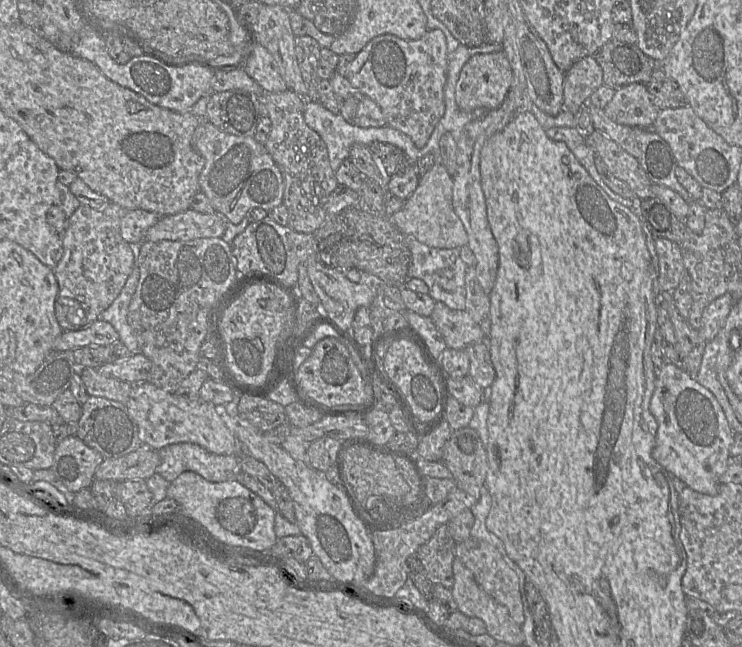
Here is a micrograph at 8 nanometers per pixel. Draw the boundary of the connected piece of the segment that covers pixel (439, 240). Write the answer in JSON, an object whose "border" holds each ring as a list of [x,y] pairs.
{"border":[[[437,159],[431,169],[419,178],[417,188],[405,200],[403,207],[390,219],[405,236],[413,236],[429,247],[452,249],[467,246],[467,232],[453,209],[452,188],[452,177]]]}

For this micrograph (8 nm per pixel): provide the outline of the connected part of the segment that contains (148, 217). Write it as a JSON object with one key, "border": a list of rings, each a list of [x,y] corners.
{"border":[[[142,209],[125,210],[120,222],[121,236],[130,245],[139,246],[148,229],[162,217],[159,213]]]}

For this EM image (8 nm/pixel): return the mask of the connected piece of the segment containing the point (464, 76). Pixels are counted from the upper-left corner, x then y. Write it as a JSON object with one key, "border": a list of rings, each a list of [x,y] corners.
{"border":[[[503,50],[473,55],[462,67],[455,87],[455,100],[463,111],[494,110],[504,101],[512,81],[512,69]]]}

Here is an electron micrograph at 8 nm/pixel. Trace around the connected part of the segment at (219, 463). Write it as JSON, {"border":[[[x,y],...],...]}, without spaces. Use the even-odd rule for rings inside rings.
{"border":[[[172,444],[158,452],[160,464],[156,473],[168,483],[186,471],[195,472],[210,482],[235,480],[235,475],[242,471],[239,455],[214,454],[197,444]]]}

